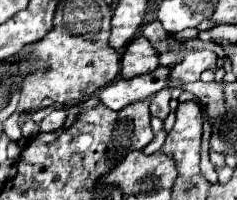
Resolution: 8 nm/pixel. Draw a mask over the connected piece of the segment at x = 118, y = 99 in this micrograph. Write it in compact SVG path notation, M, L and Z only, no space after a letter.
M159 66L155 72L149 72L147 76L111 82L111 84L99 88L99 92L95 92L95 96L107 108L121 110L121 108L125 108L137 100L143 100L143 98L159 92L161 88L165 88L165 78L169 76L169 72L171 72L171 68Z

